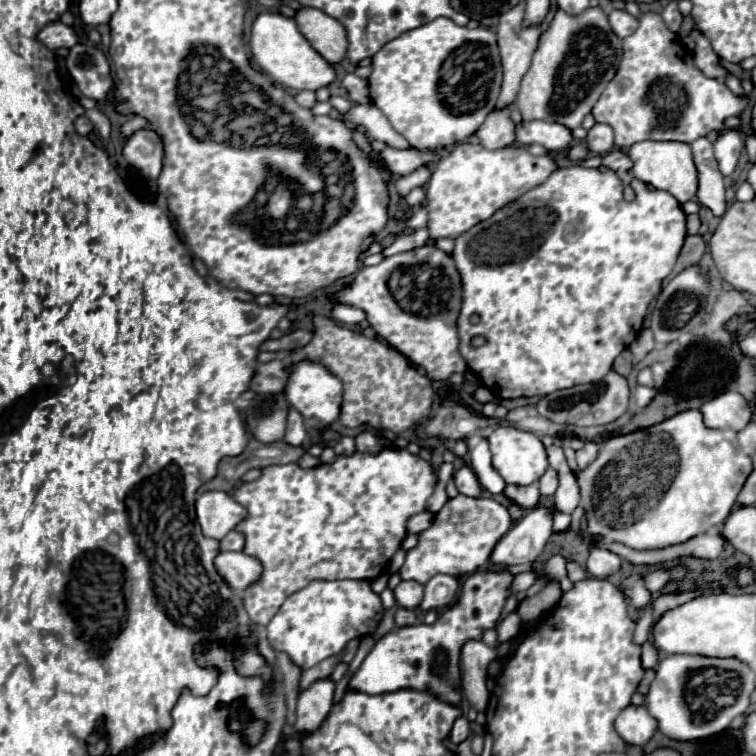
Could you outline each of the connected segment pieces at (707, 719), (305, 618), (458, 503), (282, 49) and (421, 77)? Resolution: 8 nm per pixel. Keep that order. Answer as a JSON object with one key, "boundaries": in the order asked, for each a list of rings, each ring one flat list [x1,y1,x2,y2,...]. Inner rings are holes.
{"boundaries":[[[669,655,659,661,655,673,645,707,657,719,659,731,675,741,695,741,725,731,737,715,747,711,755,689,755,671,735,657]],[[311,581,307,587,295,591,277,611,277,615,267,625,267,639,275,651,283,651,289,655,289,659,301,667,311,669,313,665,321,663,323,659,337,655,343,651,343,647,349,643,349,639,357,639,363,635,369,635,375,631,379,619,381,619,381,599,371,591,371,585,367,581]],[[457,495,449,499,445,507,435,513,435,519,429,529,419,533,419,543,415,549,407,551,407,559,399,569,401,579,413,579,417,583,427,583,437,573,447,575,469,575,477,567,487,565,495,543,509,531,511,515,509,511,489,497,465,497]],[[277,11,259,13,251,27,252,59,261,72,266,73,275,83,281,83,287,89,311,89,317,91,323,85,329,85,335,79,333,67,307,43,301,35,297,23,291,17,285,17]],[[447,17,405,31,385,43,373,55,371,65,371,101,391,121,393,129,417,149,449,147,473,137,495,107,503,77,495,33,487,27,459,27],[445,59,451,71,441,75]]]}

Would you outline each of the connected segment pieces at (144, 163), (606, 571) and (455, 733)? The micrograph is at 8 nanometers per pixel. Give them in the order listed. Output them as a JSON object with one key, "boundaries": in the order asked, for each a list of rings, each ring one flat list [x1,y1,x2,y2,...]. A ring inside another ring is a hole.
{"boundaries":[[[147,129,133,133,133,137,123,147,123,157,129,165,137,167,147,179,157,181,163,161,161,137]],[[591,547,591,553,589,553,589,559,587,559,587,571,591,577,597,577,597,579,607,579,609,575,617,573,621,567,621,557,607,551,607,549,601,549,601,547]],[[459,717,459,719,455,719,455,723,453,723,453,729,451,729,451,733,449,733,449,739,453,741,453,745,459,745,463,739,467,739,467,735,469,735,469,721,467,721,467,717]]]}

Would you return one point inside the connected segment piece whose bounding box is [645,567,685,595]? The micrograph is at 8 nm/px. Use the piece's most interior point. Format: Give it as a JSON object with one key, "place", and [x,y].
{"place":[655,581]}

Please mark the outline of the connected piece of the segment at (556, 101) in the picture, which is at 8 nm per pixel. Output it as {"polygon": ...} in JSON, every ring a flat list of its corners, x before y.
{"polygon":[[589,7,577,15,567,15,563,9,557,9,547,31,539,37,531,67,521,81,515,103,523,119,563,123,569,129,579,127,605,85,613,79,621,57,621,39,613,33,601,7]]}

